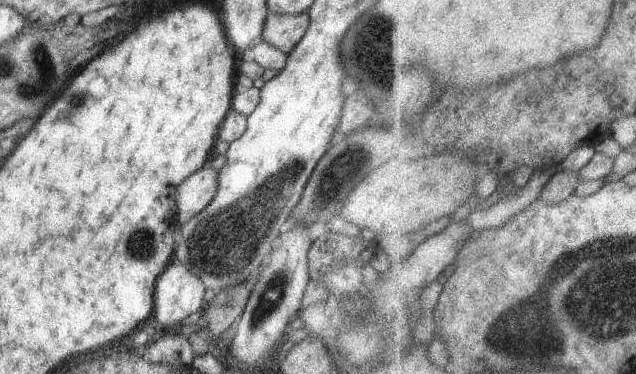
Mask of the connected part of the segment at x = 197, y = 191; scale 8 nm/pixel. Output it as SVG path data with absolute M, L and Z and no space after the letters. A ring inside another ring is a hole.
M217 164L203 167L177 187L177 216L191 219L213 199L218 186Z

